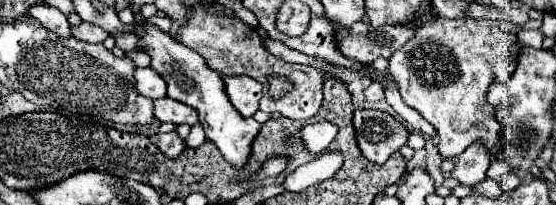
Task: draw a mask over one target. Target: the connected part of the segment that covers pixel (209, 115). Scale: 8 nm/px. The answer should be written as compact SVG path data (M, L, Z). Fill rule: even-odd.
M144 24L144 36L138 42L144 52L148 52L148 56L152 58L150 66L162 74L162 78L168 84L168 96L184 102L192 108L198 110L200 116L200 124L204 126L206 138L212 140L216 144L216 148L222 152L222 156L236 168L242 168L248 160L250 154L250 144L256 138L260 124L254 118L242 118L234 106L230 104L226 90L224 90L224 82L220 78L218 72L212 72L206 62L200 58L200 54L196 54L194 50L182 46L180 42L176 42L172 36L168 36L166 32L160 32L154 26Z

